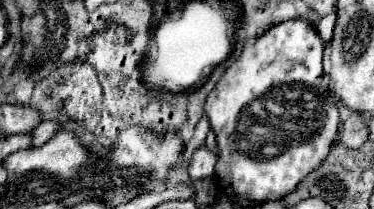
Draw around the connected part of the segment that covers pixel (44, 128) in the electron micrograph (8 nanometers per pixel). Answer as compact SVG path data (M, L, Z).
M45 120L45 122L41 122L39 128L35 128L35 132L33 132L33 140L35 140L33 146L41 146L41 144L49 142L51 136L59 130L59 126L61 124L57 120Z

